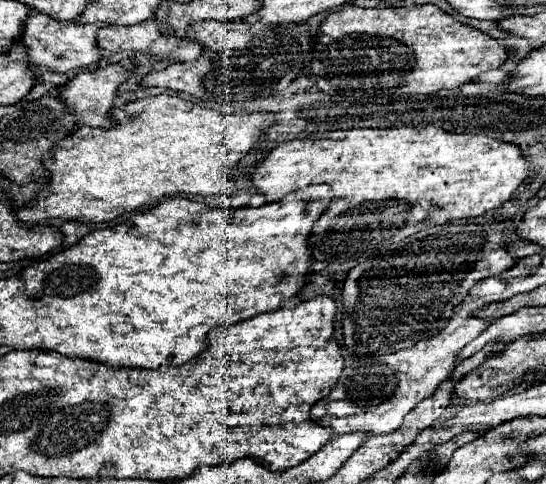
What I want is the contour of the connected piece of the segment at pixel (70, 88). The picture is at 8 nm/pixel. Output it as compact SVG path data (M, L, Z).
M125 59L125 61L113 63L113 65L95 69L95 71L79 73L75 79L71 79L71 81L67 83L65 89L61 89L61 99L69 105L69 111L75 113L79 125L109 129L109 127L113 127L113 125L117 123L117 121L111 117L111 109L115 107L113 101L115 101L115 97L117 97L117 93L119 93L119 87L121 87L127 79L131 79L131 75L135 73L135 69L137 69L137 65L135 65L131 59Z

